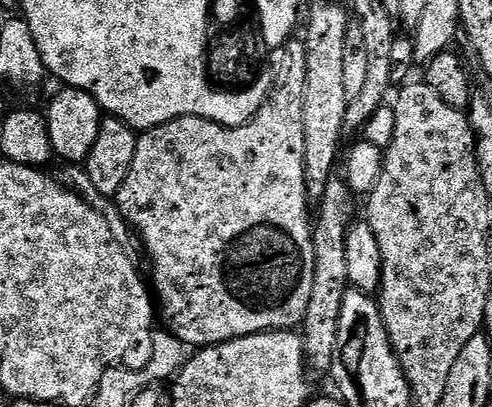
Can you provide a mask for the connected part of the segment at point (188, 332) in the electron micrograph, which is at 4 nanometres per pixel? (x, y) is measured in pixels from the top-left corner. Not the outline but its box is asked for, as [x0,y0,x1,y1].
[116,39,316,347]

